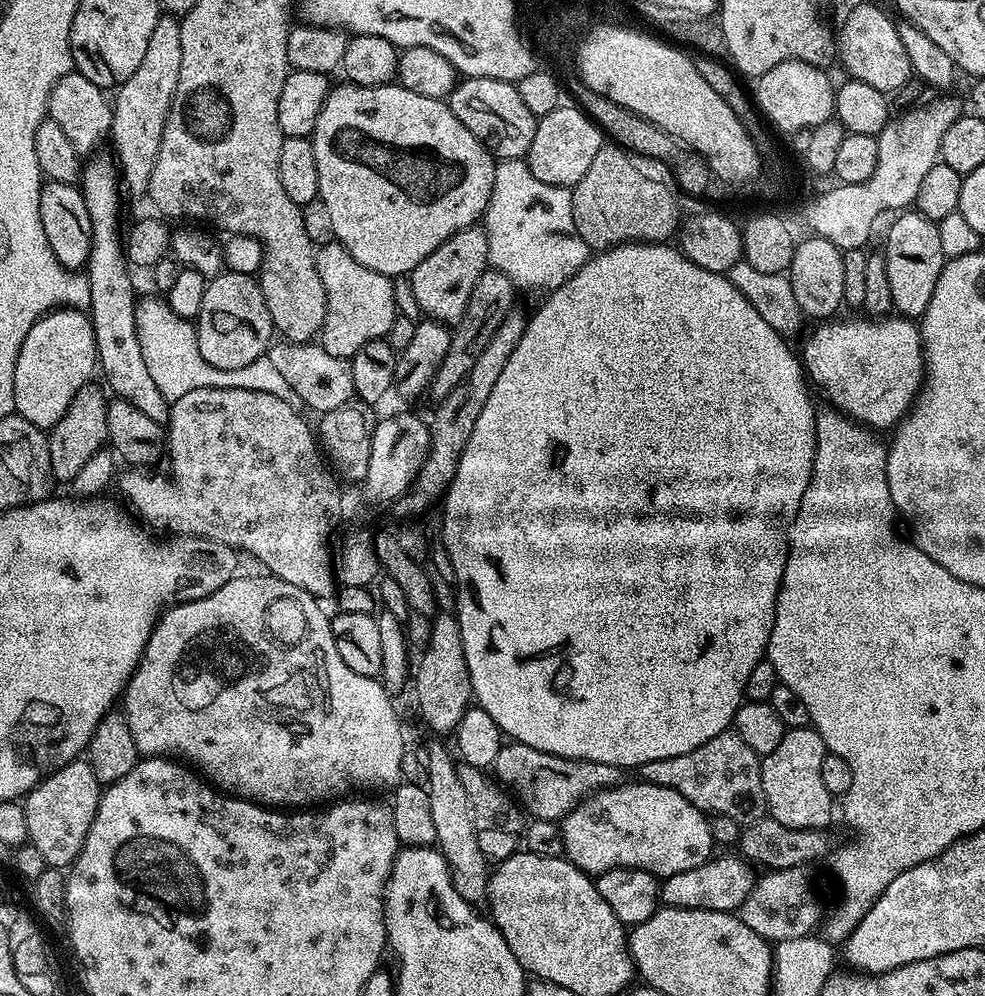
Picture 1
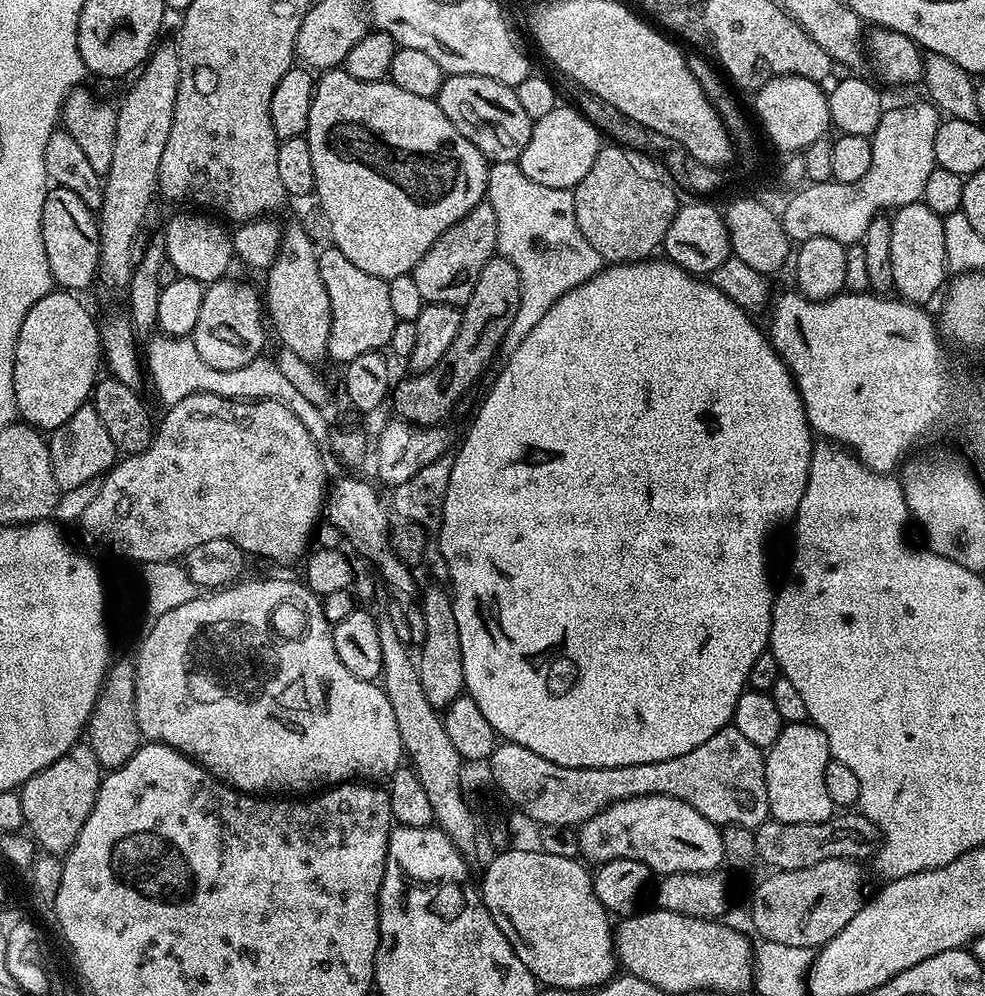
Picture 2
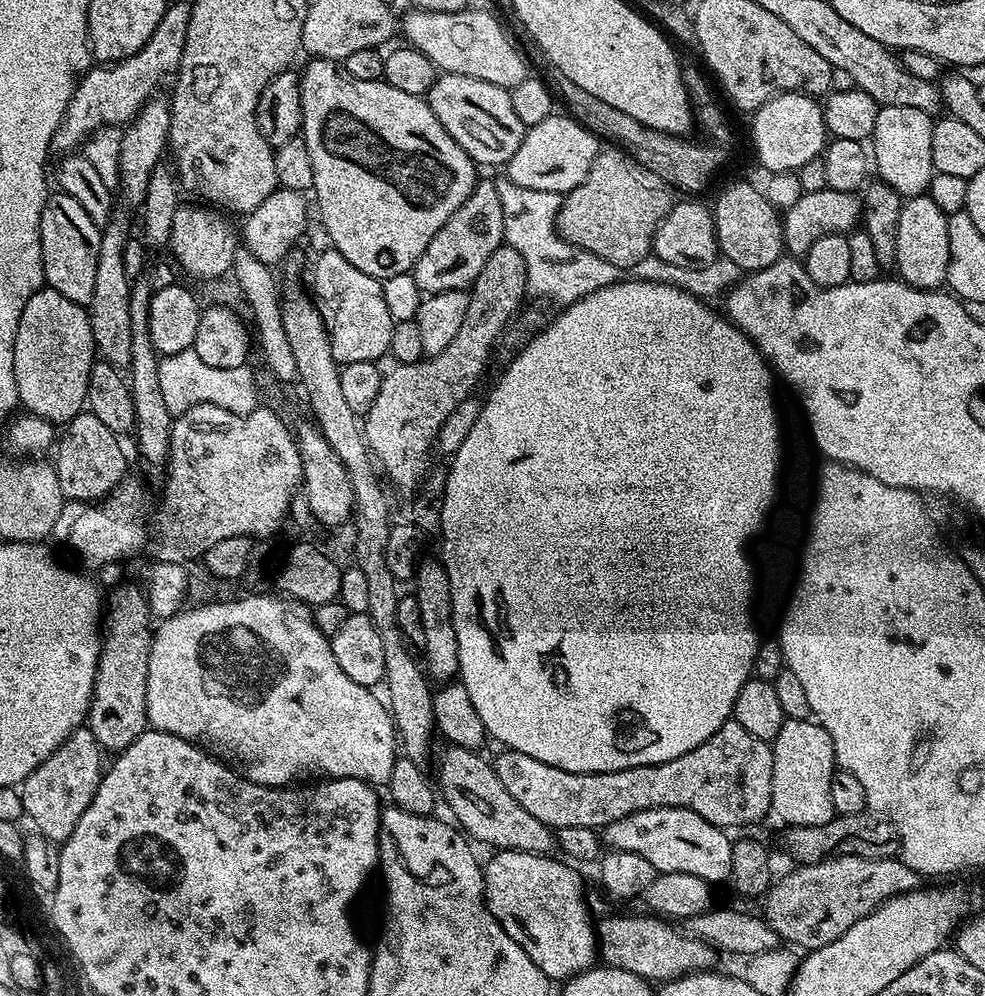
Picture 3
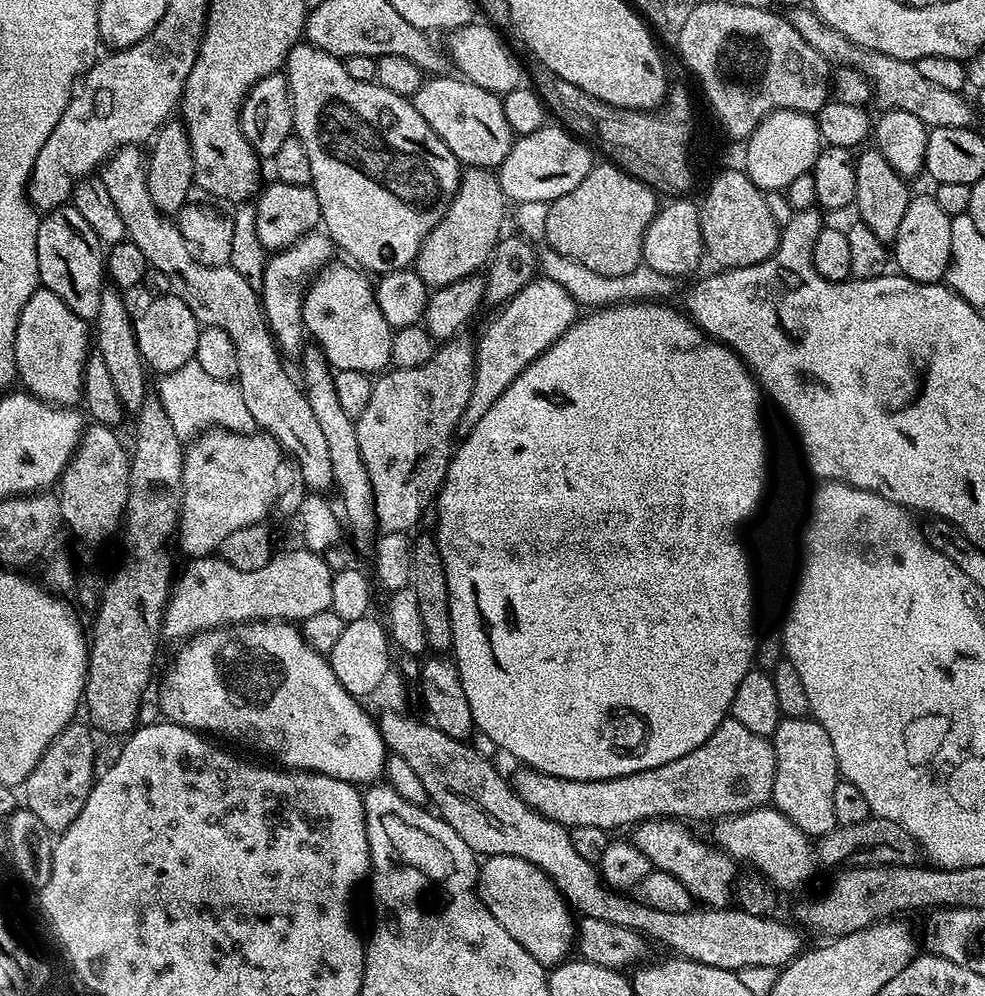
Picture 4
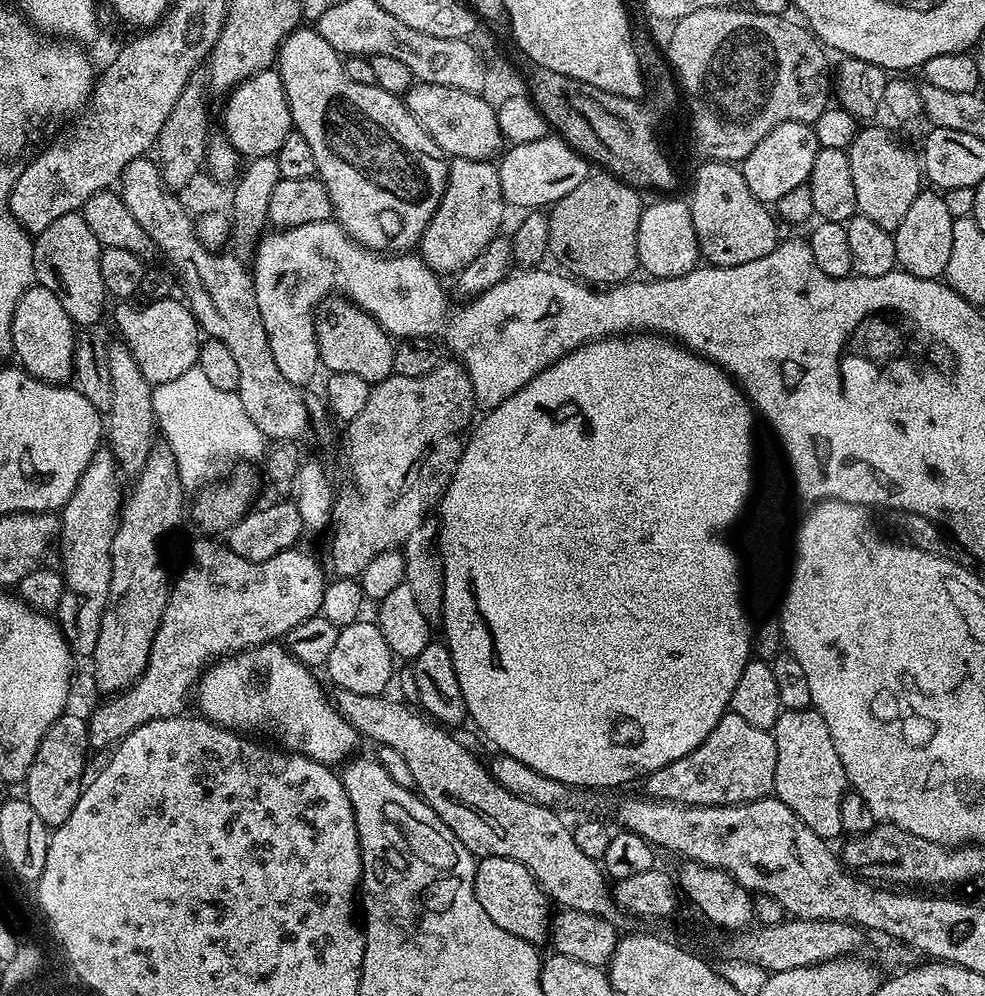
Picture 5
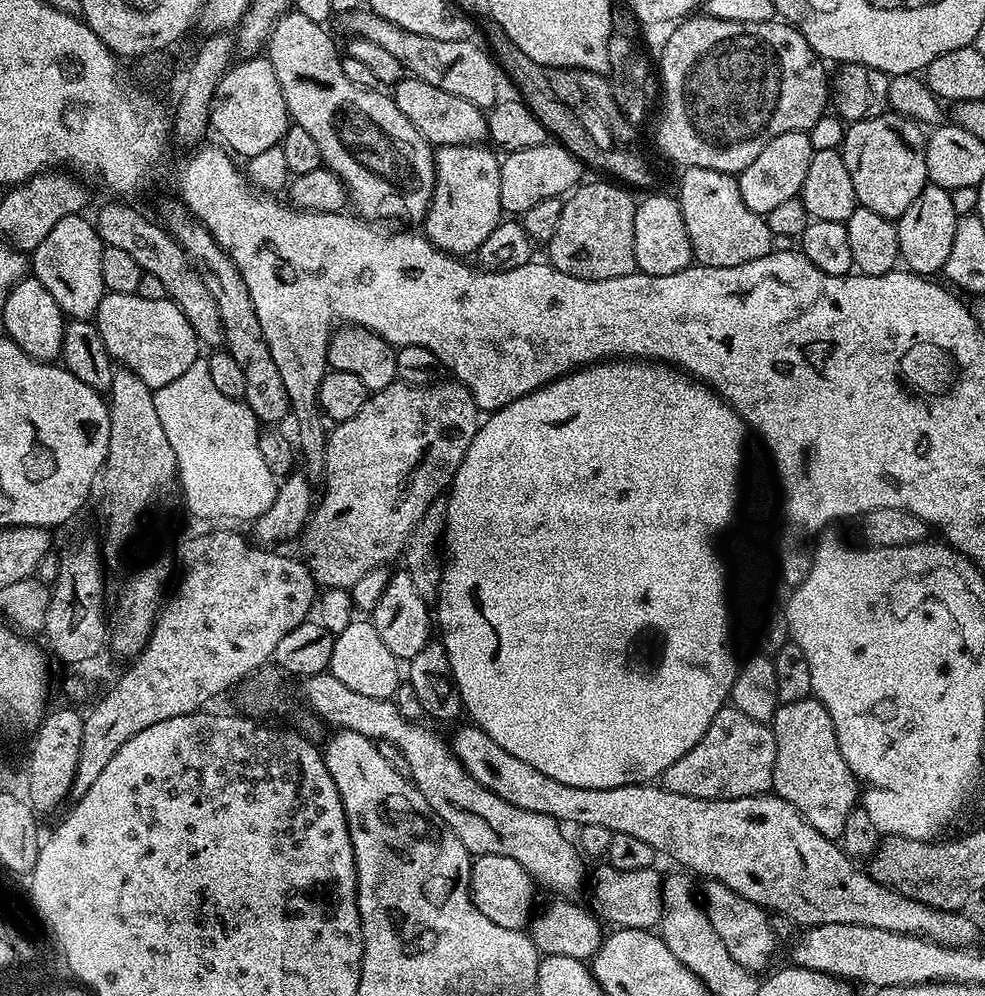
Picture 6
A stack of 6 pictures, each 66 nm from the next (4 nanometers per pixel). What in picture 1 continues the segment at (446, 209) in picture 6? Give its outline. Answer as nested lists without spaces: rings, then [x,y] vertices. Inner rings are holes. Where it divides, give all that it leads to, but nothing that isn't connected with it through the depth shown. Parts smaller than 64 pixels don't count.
[[[473,226],[466,230],[458,230],[434,254],[422,258],[418,266],[410,273],[414,298],[418,298],[420,312],[427,319],[439,320],[441,324],[454,326],[462,318],[466,310],[466,302],[470,302],[470,294],[474,291],[474,282],[489,267],[488,235],[483,227]]]

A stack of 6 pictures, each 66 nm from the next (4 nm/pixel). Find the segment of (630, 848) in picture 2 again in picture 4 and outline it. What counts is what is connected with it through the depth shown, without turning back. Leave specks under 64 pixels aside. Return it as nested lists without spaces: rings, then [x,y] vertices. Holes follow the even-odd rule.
[[[676,818],[642,820],[631,829],[630,839],[634,846],[638,846],[638,850],[642,850],[642,854],[646,854],[655,871],[674,874],[674,878],[681,880],[701,905],[710,908],[729,907],[734,900],[737,861],[707,839],[699,840],[688,827],[687,823]]]

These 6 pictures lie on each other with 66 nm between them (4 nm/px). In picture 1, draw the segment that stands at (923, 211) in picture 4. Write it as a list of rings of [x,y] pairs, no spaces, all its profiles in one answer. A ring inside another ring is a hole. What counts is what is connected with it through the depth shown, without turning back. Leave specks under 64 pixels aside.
[[[904,210],[895,217],[896,221],[888,228],[888,241],[882,245],[886,262],[886,279],[890,282],[890,298],[893,309],[905,318],[919,318],[924,315],[926,306],[930,306],[930,298],[934,294],[934,286],[938,284],[938,274],[942,274],[946,257],[939,241],[937,221],[926,218],[915,210]]]

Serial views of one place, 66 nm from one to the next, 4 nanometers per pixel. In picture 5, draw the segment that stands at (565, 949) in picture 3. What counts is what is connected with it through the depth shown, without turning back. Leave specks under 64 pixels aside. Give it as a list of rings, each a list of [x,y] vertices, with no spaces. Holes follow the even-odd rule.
[[[497,856],[483,857],[476,865],[474,890],[482,910],[490,914],[494,926],[502,926],[506,934],[514,934],[526,942],[540,946],[550,936],[550,901],[541,890],[536,877],[517,860],[507,860]]]

